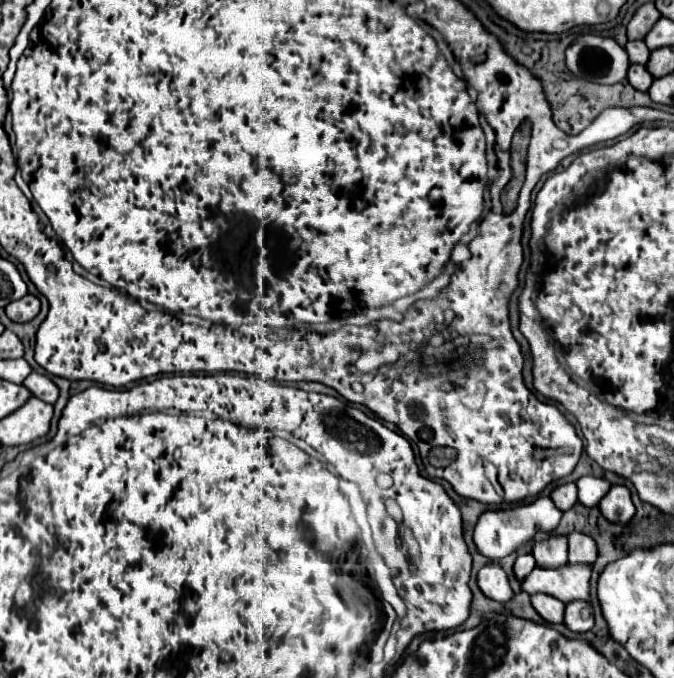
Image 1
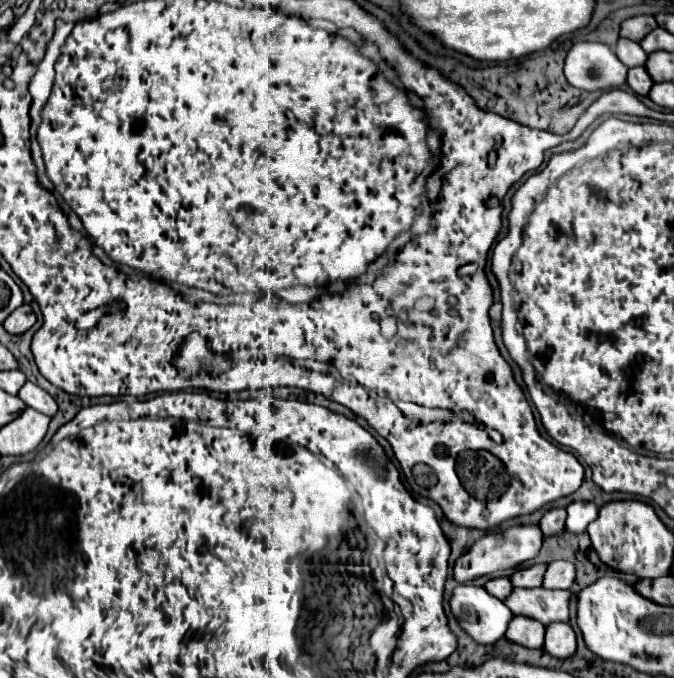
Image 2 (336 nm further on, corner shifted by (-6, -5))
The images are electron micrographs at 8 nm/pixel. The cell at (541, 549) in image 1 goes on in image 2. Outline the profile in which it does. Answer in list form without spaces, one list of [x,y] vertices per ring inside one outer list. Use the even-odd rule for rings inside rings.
[[[535,564],[531,568],[523,568],[517,570],[511,576],[513,586],[521,586],[521,588],[537,588],[543,584],[543,572],[547,570],[547,564]]]

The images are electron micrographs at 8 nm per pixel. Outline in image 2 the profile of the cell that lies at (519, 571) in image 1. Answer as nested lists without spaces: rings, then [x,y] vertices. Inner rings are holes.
[[[501,576],[501,578],[493,578],[493,580],[489,580],[489,582],[485,584],[485,590],[487,590],[489,594],[497,596],[499,600],[505,600],[505,598],[511,594],[513,584],[511,584],[511,580],[509,580],[507,576]]]

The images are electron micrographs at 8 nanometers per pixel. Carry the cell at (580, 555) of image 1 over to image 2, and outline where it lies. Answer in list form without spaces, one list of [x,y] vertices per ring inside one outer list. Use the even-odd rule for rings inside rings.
[[[557,560],[557,562],[551,562],[547,572],[545,572],[545,580],[543,580],[543,586],[545,588],[571,588],[567,584],[573,584],[575,580],[575,564],[573,562],[565,562],[565,560]]]

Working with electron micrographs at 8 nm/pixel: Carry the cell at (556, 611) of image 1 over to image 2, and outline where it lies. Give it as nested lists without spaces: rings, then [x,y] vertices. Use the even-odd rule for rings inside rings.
[[[515,616],[511,620],[505,636],[511,642],[527,646],[527,648],[543,648],[545,626],[539,624],[539,620],[531,620],[527,616]]]

